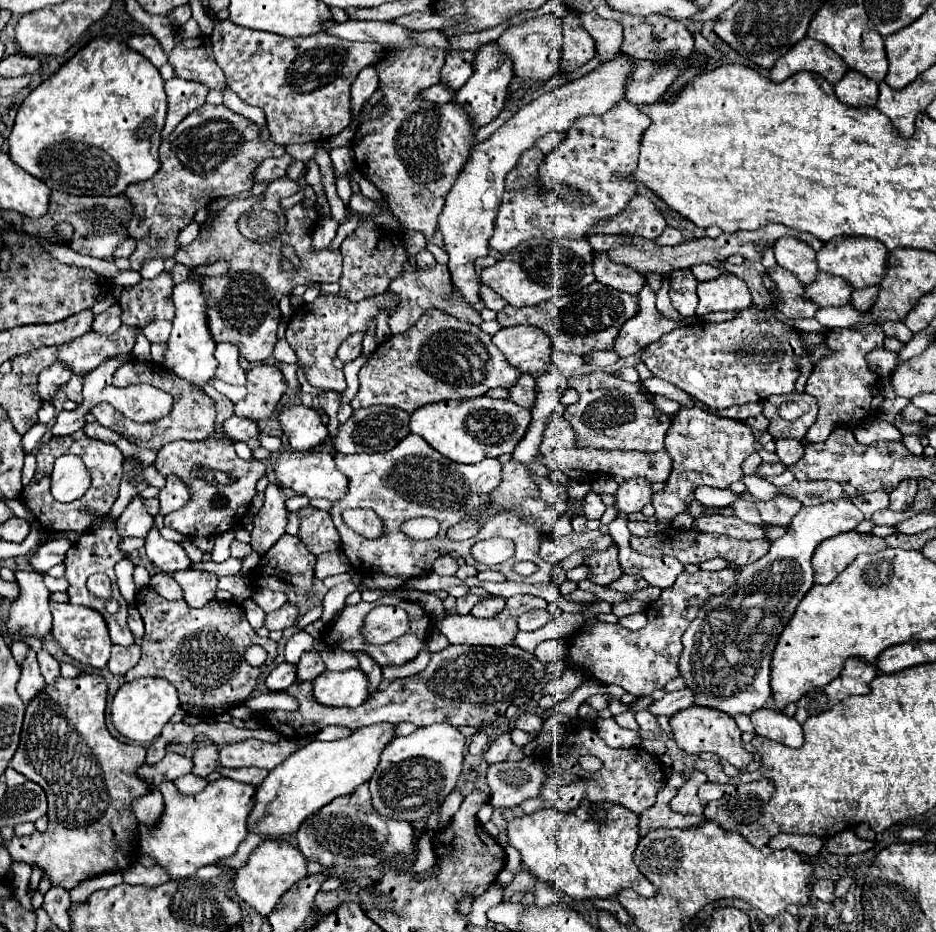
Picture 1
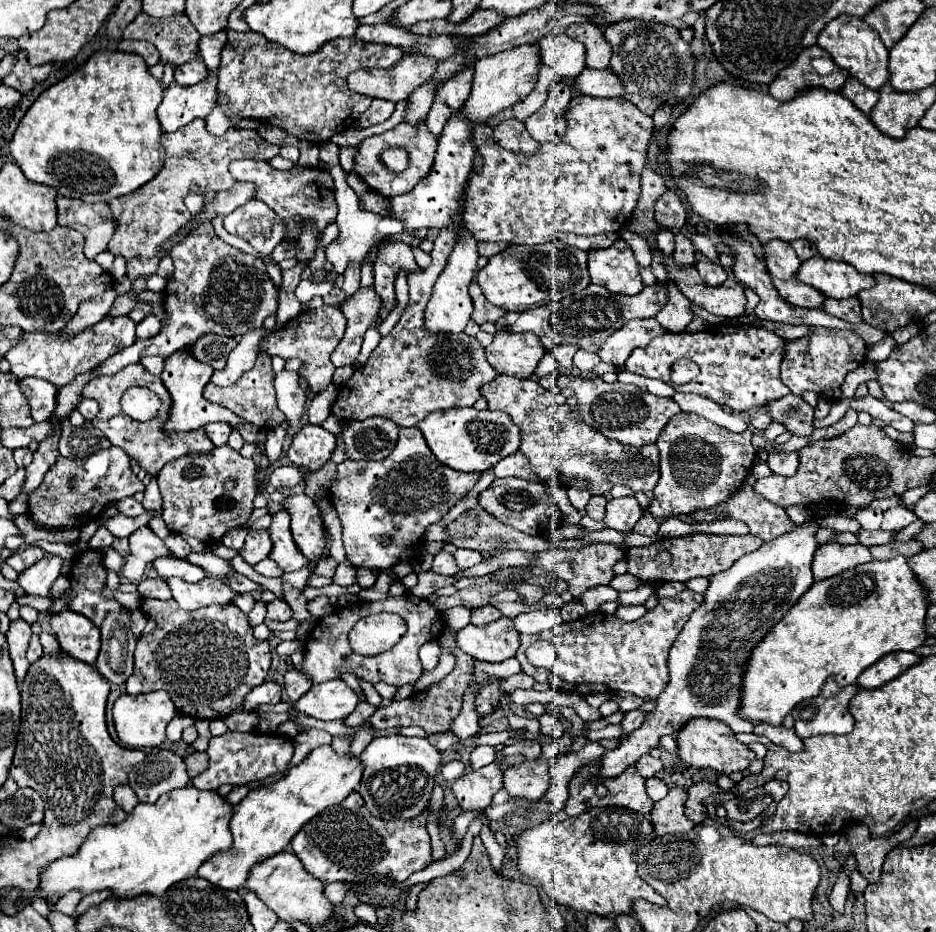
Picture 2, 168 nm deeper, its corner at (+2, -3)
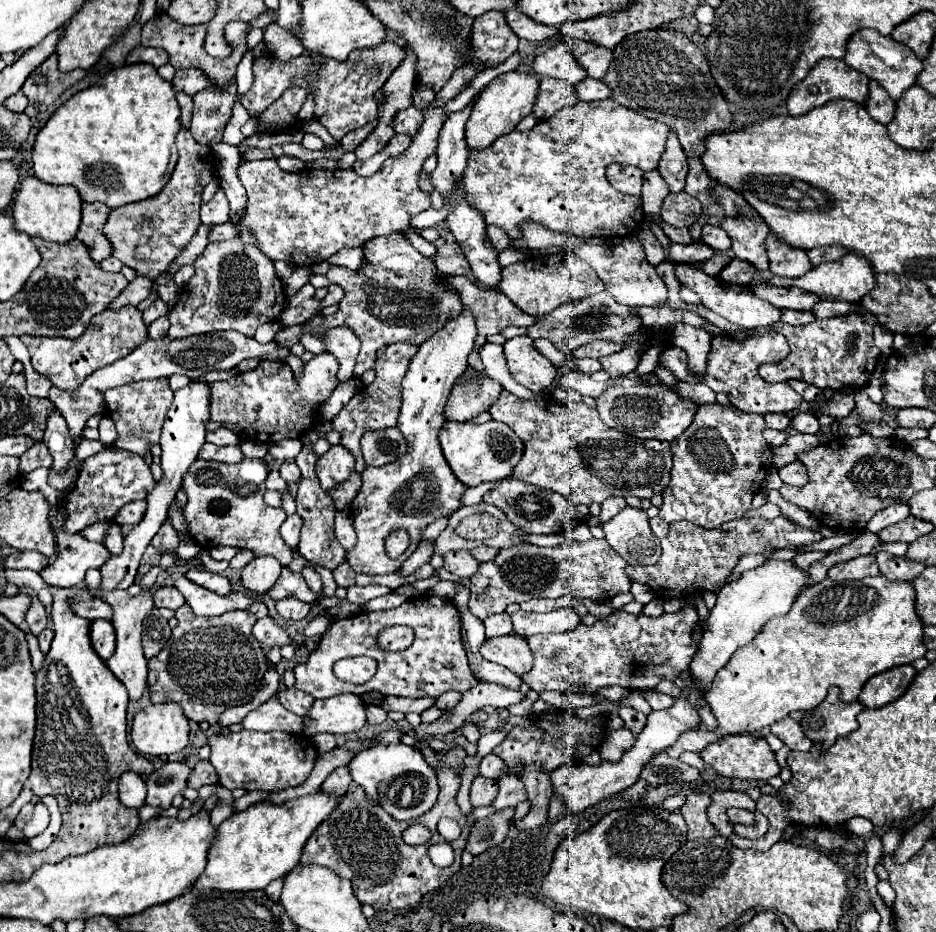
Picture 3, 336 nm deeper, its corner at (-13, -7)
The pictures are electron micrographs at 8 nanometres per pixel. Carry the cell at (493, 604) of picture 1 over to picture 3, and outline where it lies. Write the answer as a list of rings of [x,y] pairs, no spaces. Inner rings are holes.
[[[502,612],[502,614],[494,614],[490,618],[484,620],[484,626],[486,626],[486,636],[488,638],[494,638],[494,636],[506,636],[512,632],[512,620],[510,620],[510,614]]]

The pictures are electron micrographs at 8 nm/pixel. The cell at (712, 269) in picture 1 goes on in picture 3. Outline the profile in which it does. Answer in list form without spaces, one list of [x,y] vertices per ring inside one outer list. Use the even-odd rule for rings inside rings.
[[[734,258],[720,274],[720,278],[724,282],[738,284],[738,286],[750,284],[754,280],[754,276],[756,276],[756,268],[752,268],[752,264],[744,264],[744,260],[740,260],[740,258]]]

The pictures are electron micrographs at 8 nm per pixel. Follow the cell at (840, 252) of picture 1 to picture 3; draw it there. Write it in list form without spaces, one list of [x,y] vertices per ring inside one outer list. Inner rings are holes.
[[[846,254],[844,258],[834,260],[834,262],[822,262],[820,266],[814,266],[810,272],[806,272],[804,276],[796,278],[796,280],[774,276],[770,282],[776,284],[776,286],[802,288],[806,292],[812,292],[812,294],[820,296],[822,300],[846,300],[846,302],[852,302],[852,304],[860,302],[862,296],[866,296],[876,286],[870,262],[864,256],[856,256],[856,254]]]

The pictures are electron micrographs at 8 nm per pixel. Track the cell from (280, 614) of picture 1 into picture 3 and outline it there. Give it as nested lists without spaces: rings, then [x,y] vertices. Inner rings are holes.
[[[282,598],[276,602],[276,610],[284,620],[302,620],[308,616],[310,606],[296,598]]]

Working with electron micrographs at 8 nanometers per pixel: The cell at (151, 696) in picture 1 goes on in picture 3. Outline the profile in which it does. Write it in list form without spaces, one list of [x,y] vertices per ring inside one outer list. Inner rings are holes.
[[[152,704],[132,720],[132,742],[144,756],[170,756],[188,744],[188,718],[178,704]]]

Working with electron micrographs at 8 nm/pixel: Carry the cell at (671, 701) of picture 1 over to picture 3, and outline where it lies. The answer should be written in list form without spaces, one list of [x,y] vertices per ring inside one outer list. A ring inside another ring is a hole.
[[[620,728],[620,730],[612,730],[606,734],[606,740],[602,742],[602,746],[598,748],[598,754],[600,754],[603,760],[608,762],[616,762],[622,758],[622,754],[626,750],[630,750],[630,746],[634,744],[634,736],[632,732],[628,732],[628,728]]]

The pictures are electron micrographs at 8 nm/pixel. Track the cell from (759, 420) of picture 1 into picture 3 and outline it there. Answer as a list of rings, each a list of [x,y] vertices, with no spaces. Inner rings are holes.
[[[768,414],[766,418],[766,426],[774,428],[774,430],[786,430],[790,426],[790,416],[788,414]]]

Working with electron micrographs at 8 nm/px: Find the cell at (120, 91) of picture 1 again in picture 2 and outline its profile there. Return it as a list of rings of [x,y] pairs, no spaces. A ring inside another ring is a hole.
[[[97,50],[81,68],[39,94],[9,142],[11,156],[29,180],[53,186],[61,196],[85,202],[111,202],[117,196],[137,190],[163,168],[163,130],[157,120],[157,106],[161,104],[161,98],[163,84],[149,74],[141,56]]]

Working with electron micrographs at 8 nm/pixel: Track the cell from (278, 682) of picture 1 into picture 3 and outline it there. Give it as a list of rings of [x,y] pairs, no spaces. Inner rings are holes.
[[[274,696],[272,700],[264,702],[260,708],[252,710],[250,714],[244,716],[240,722],[244,730],[254,730],[254,732],[270,732],[270,730],[284,730],[292,734],[302,732],[302,718],[288,712],[278,698]]]

